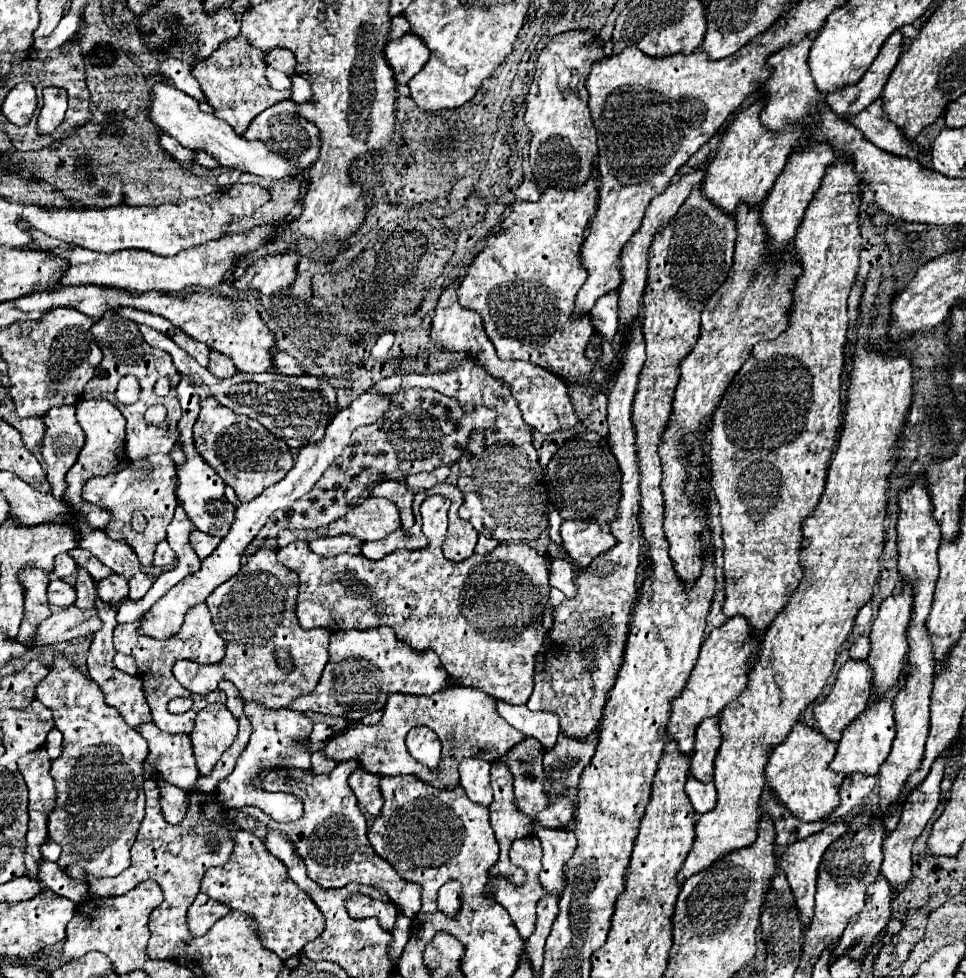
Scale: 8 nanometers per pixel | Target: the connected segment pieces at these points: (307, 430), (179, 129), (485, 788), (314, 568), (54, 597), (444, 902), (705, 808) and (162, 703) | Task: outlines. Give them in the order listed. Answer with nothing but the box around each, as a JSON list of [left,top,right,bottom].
[[139,326,337,448],[147,82,303,180],[459,758,491,806],[277,496,549,704],[47,578,75,608],[439,882,461,916],[685,776,717,814],[115,604,225,734]]

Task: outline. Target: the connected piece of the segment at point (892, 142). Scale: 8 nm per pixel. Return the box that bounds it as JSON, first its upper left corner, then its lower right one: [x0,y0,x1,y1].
[839,100,931,168]

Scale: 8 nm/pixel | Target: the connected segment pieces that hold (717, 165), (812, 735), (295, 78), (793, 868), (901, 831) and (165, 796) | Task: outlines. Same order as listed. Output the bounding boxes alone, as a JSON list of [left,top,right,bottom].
[[701,100,801,218],[765,722,845,822],[291,74,311,102],[779,820,849,924],[881,758,947,888],[157,780,189,824]]

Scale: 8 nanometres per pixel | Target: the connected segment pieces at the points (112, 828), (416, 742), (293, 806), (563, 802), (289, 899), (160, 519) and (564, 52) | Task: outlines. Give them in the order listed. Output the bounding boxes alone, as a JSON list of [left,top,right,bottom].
[[35,654,147,882],[407,726,441,770],[217,702,311,822],[535,796,573,828],[201,830,325,960],[83,454,177,566],[525,30,603,188]]

